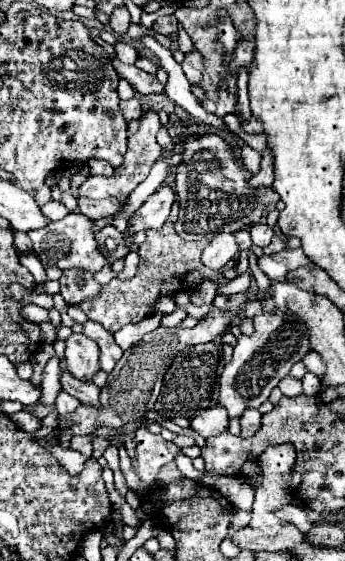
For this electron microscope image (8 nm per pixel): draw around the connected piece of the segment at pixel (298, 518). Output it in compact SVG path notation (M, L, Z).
M287 504L285 508L279 508L279 510L275 512L275 516L281 518L281 520L287 520L287 522L291 522L291 524L295 524L301 532L307 532L307 528L311 528L311 522L305 520L303 508L299 508L299 506L295 506L295 504Z

